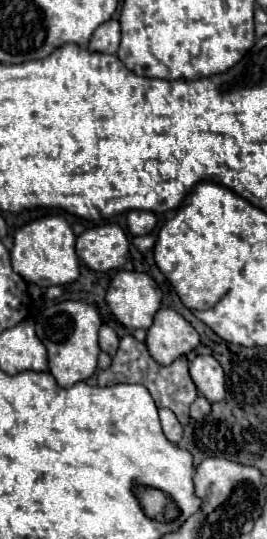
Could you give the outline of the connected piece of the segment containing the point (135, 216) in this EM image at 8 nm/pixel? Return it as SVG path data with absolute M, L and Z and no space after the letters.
M131 210L127 214L127 228L133 236L143 236L149 234L155 228L155 214L147 212L147 210Z

